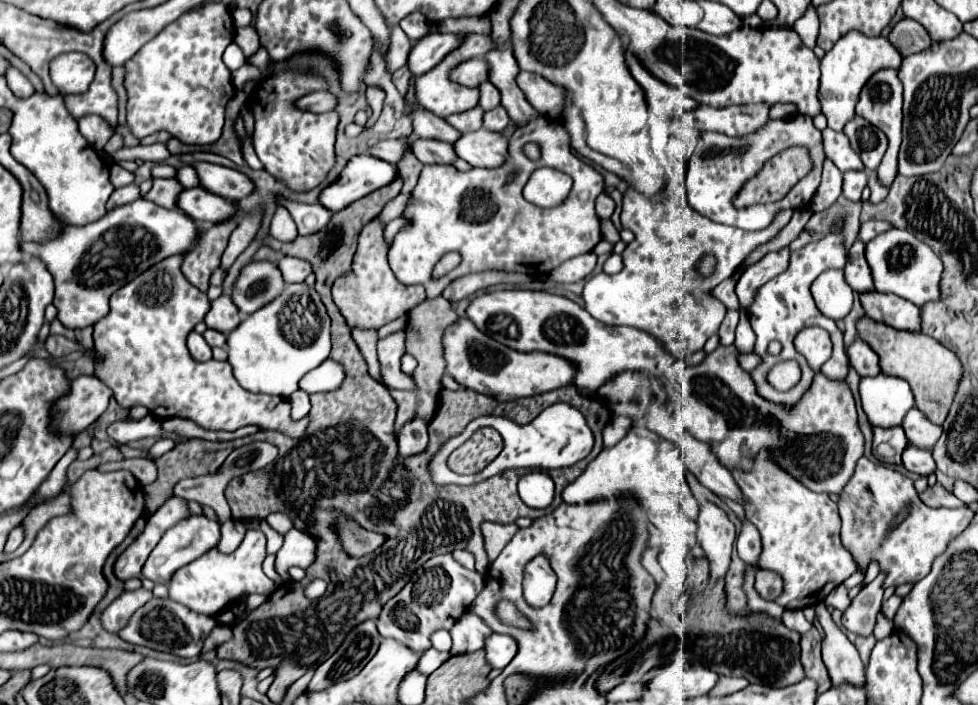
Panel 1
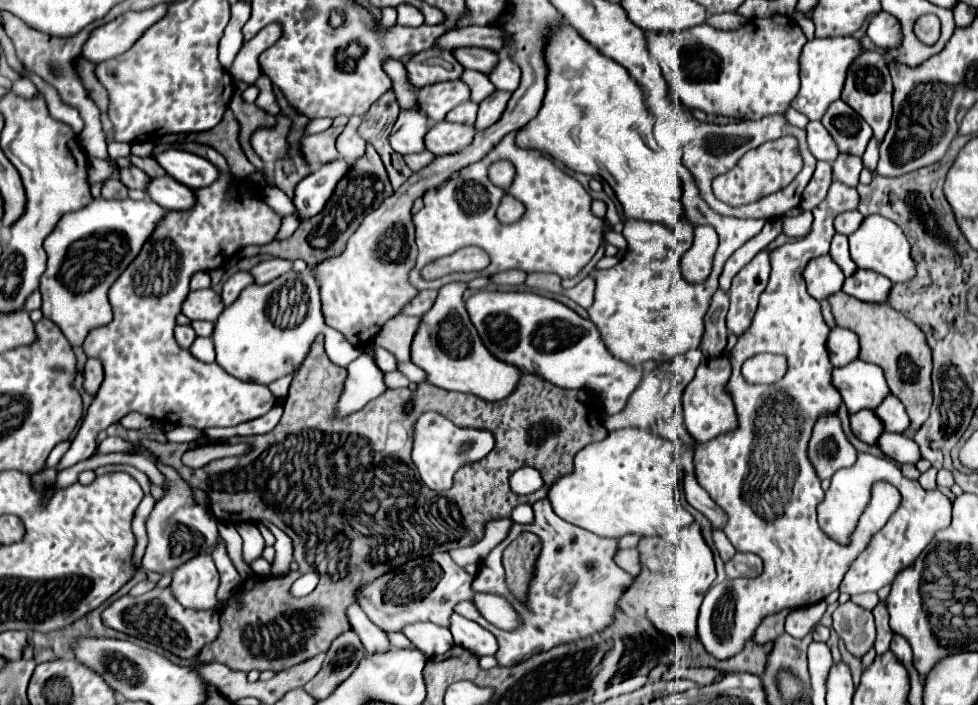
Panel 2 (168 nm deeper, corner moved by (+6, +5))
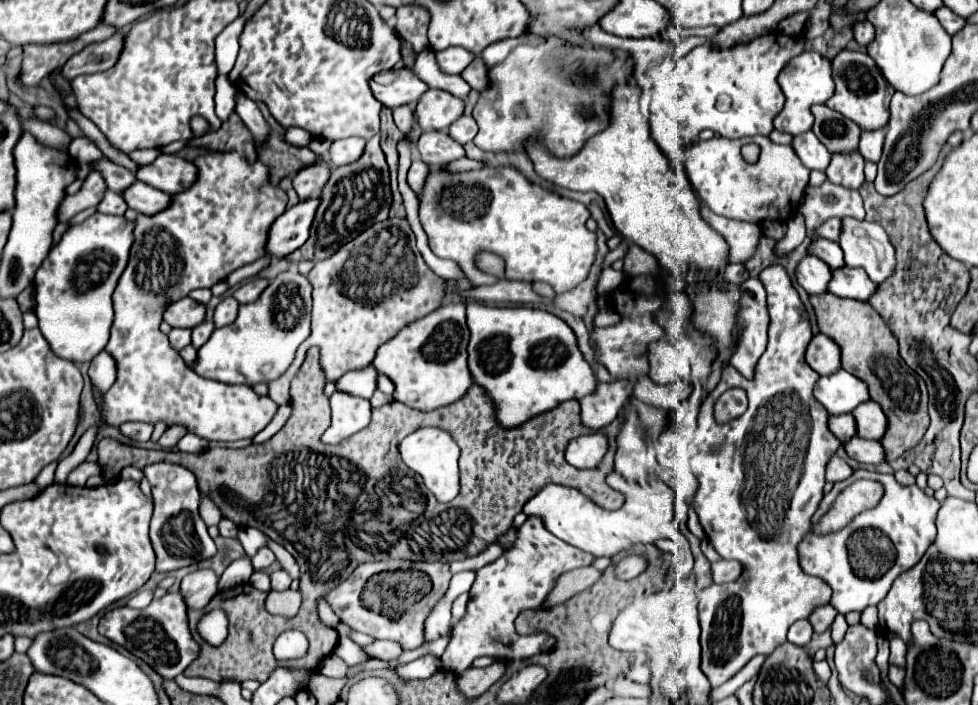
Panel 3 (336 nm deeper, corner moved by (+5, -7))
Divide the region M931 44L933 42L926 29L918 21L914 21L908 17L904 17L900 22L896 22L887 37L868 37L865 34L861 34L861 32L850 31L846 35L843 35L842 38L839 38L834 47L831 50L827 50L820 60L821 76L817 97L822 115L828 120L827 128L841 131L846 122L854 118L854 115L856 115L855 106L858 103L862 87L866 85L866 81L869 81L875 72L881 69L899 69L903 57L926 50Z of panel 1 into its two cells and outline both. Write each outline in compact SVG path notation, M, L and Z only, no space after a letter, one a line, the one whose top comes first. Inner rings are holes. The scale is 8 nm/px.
M904 17L900 22L896 22L887 37L890 44L898 49L898 53L902 57L926 50L933 44L926 29L918 21L908 17Z
M850 31L839 38L820 60L821 76L817 97L822 115L828 120L827 128L841 131L846 122L856 115L855 106L866 81L878 70L899 69L902 60L902 55L890 44L888 37L868 37L861 32Z

